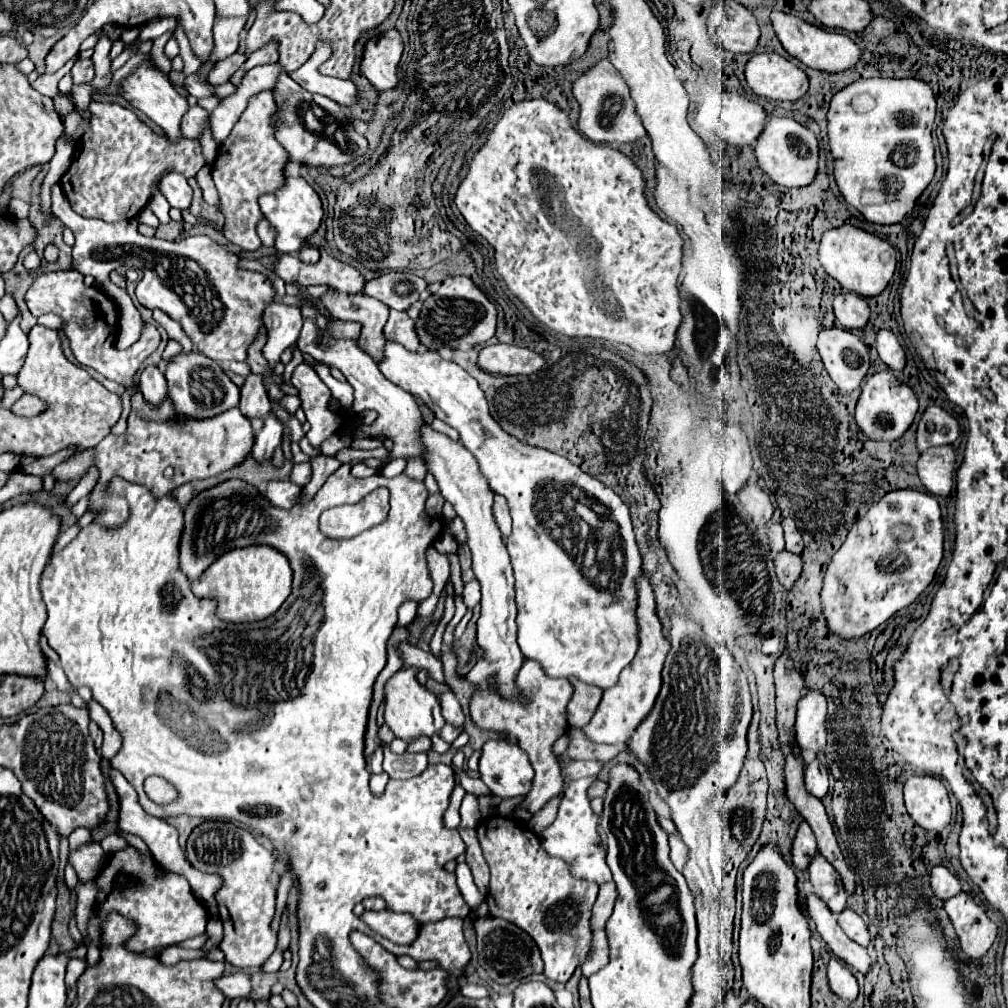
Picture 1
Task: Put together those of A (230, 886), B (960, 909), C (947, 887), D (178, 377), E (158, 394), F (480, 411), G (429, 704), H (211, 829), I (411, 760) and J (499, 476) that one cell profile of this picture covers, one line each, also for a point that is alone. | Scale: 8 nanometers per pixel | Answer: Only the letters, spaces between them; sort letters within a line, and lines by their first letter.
A H
B
C
D
E
F J
G
I

